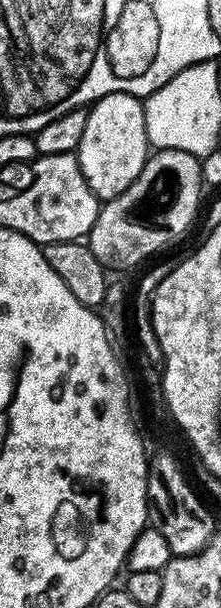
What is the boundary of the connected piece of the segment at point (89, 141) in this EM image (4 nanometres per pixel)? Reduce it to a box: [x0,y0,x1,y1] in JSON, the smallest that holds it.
[78,94,152,200]

